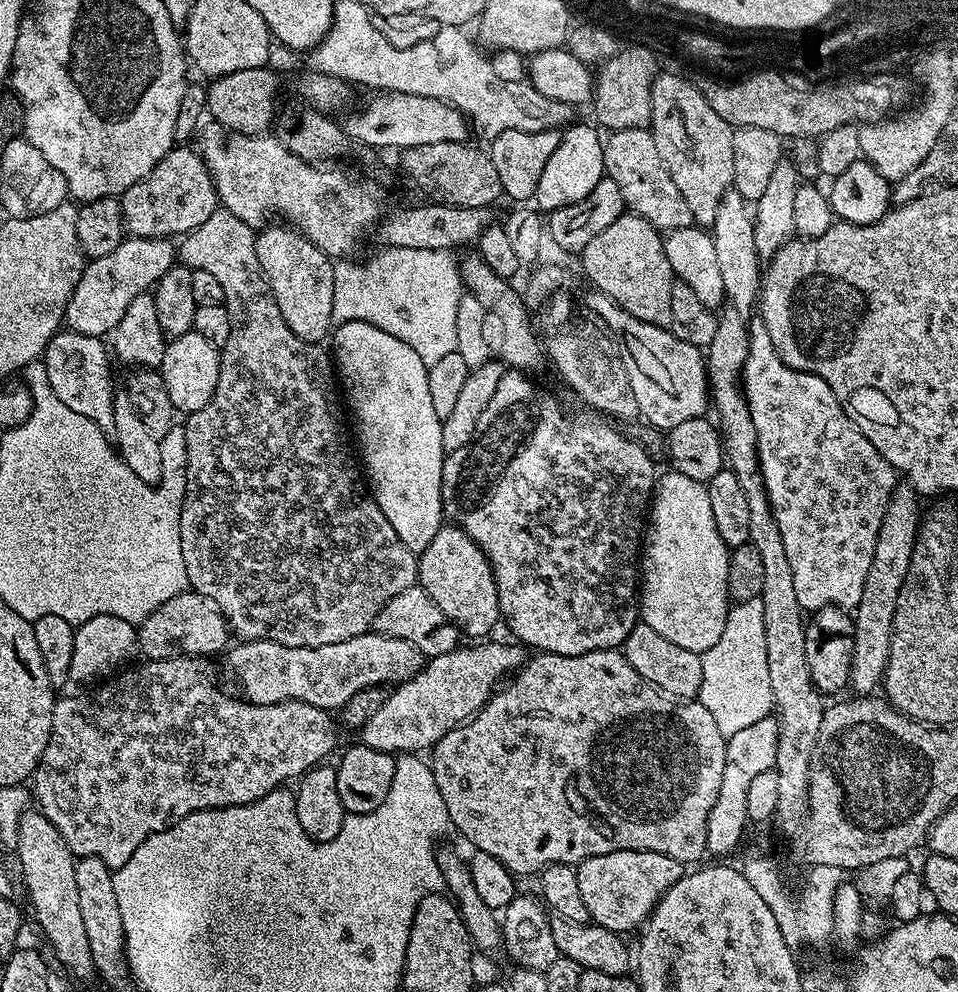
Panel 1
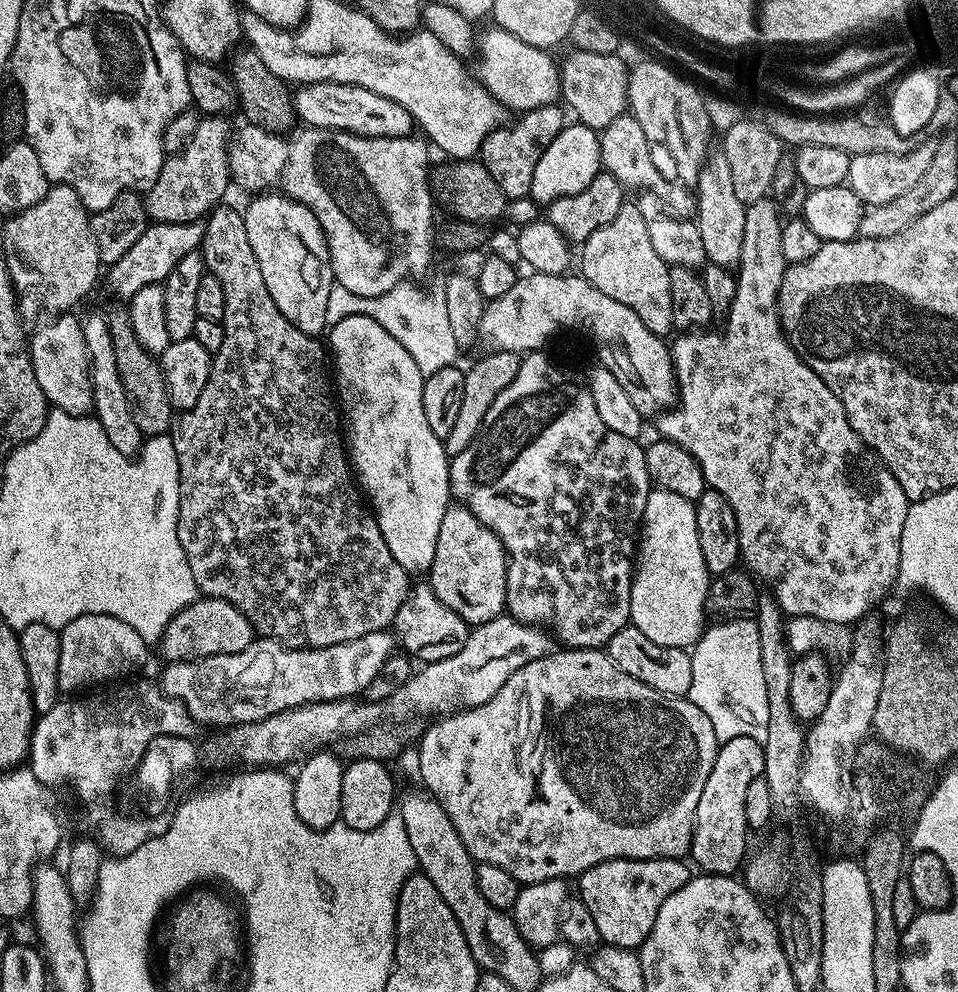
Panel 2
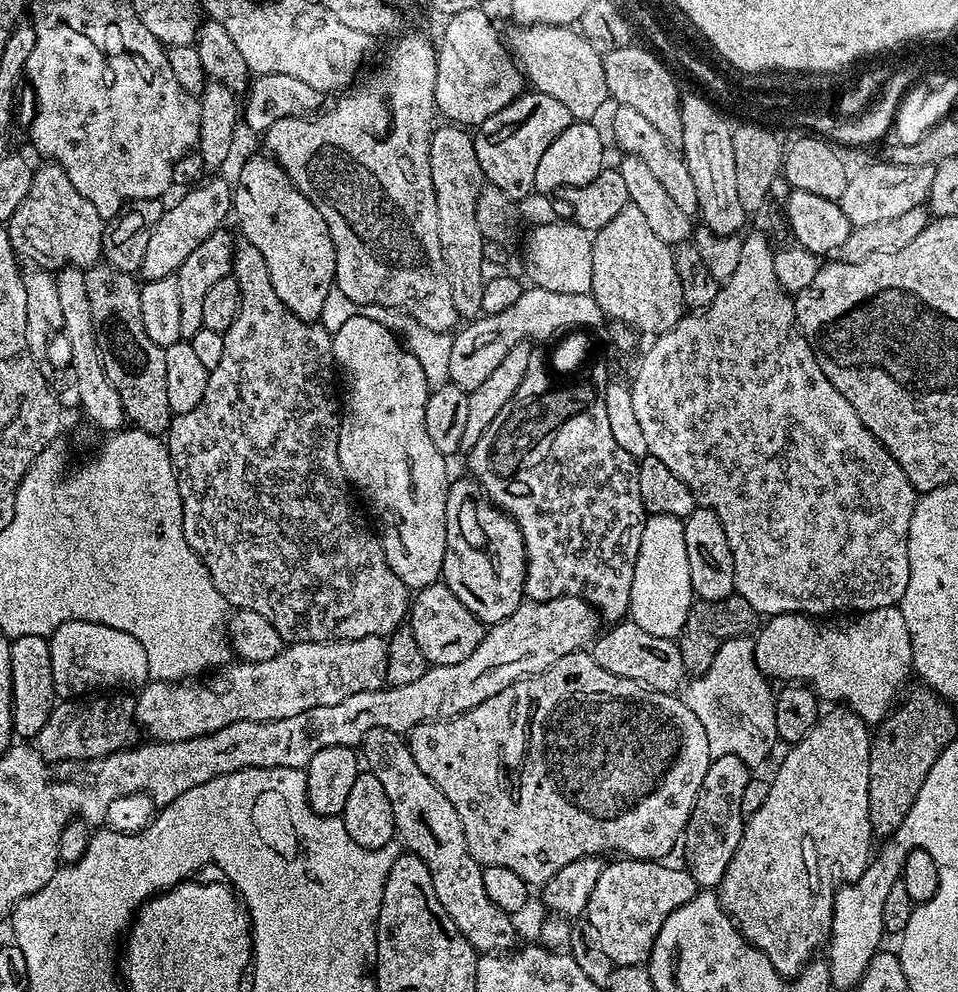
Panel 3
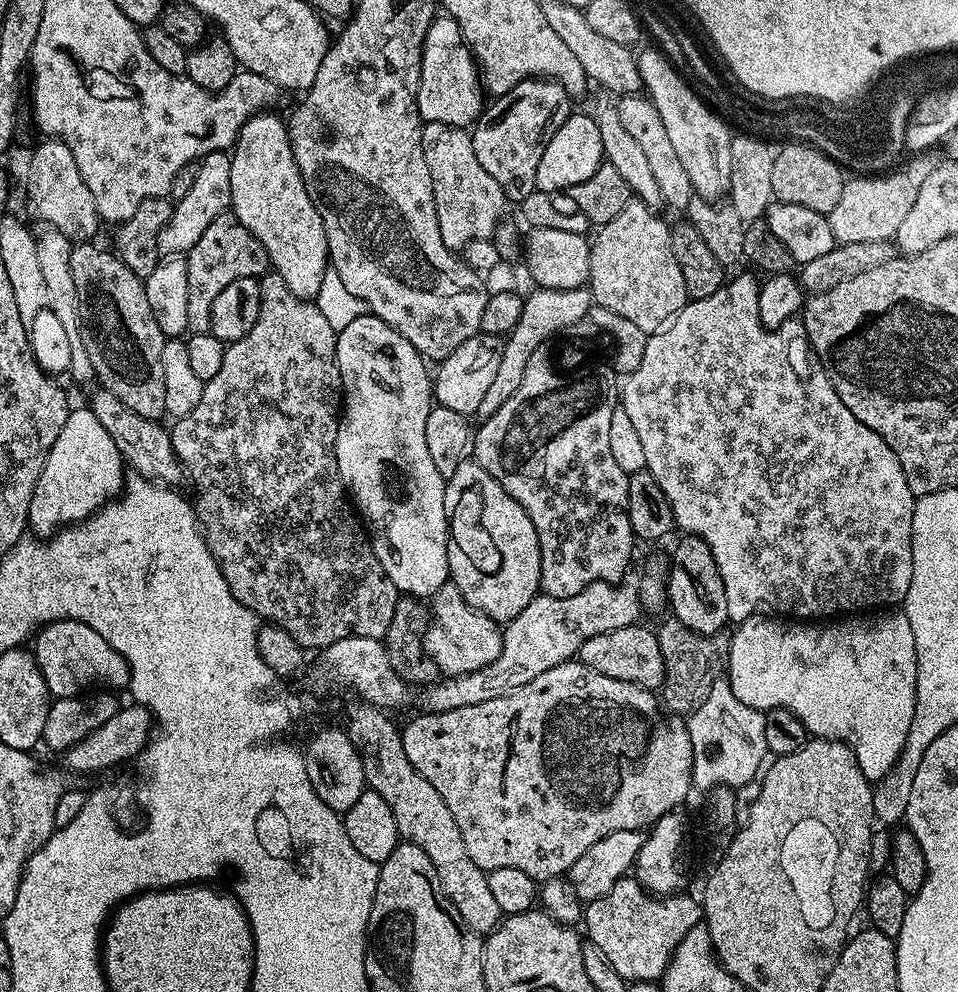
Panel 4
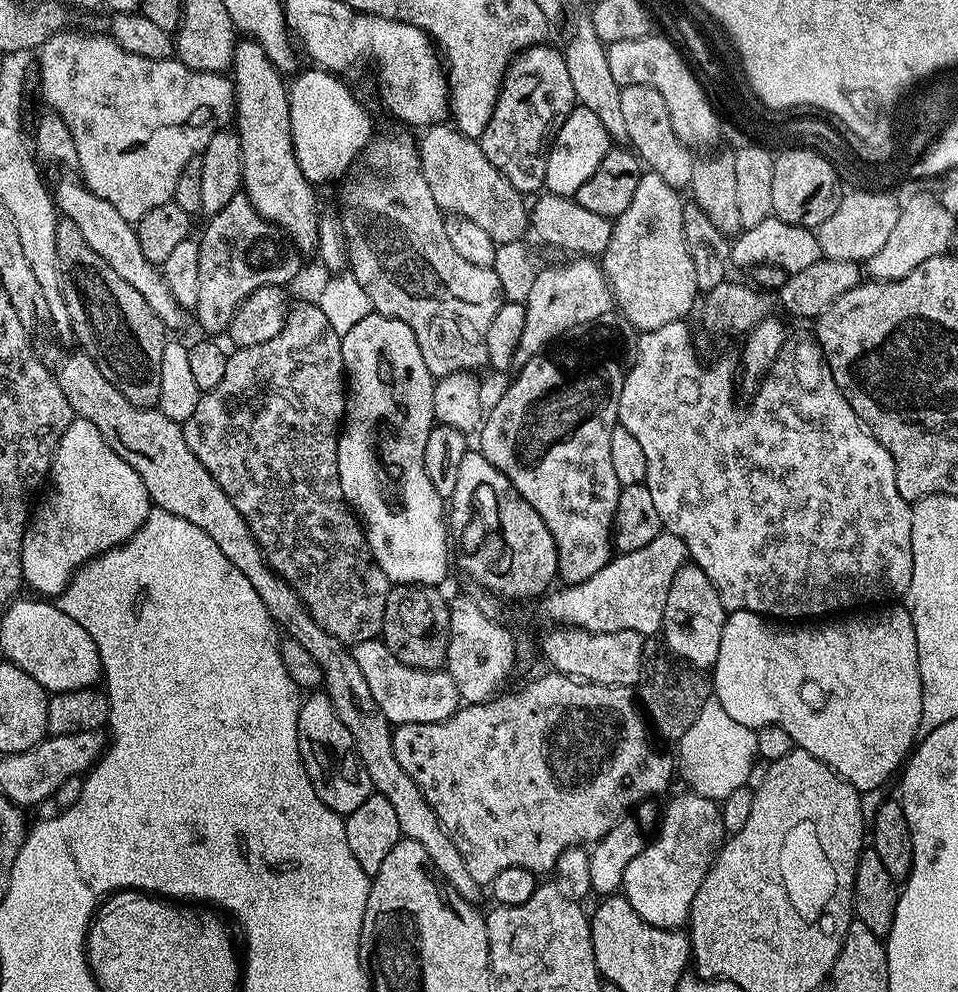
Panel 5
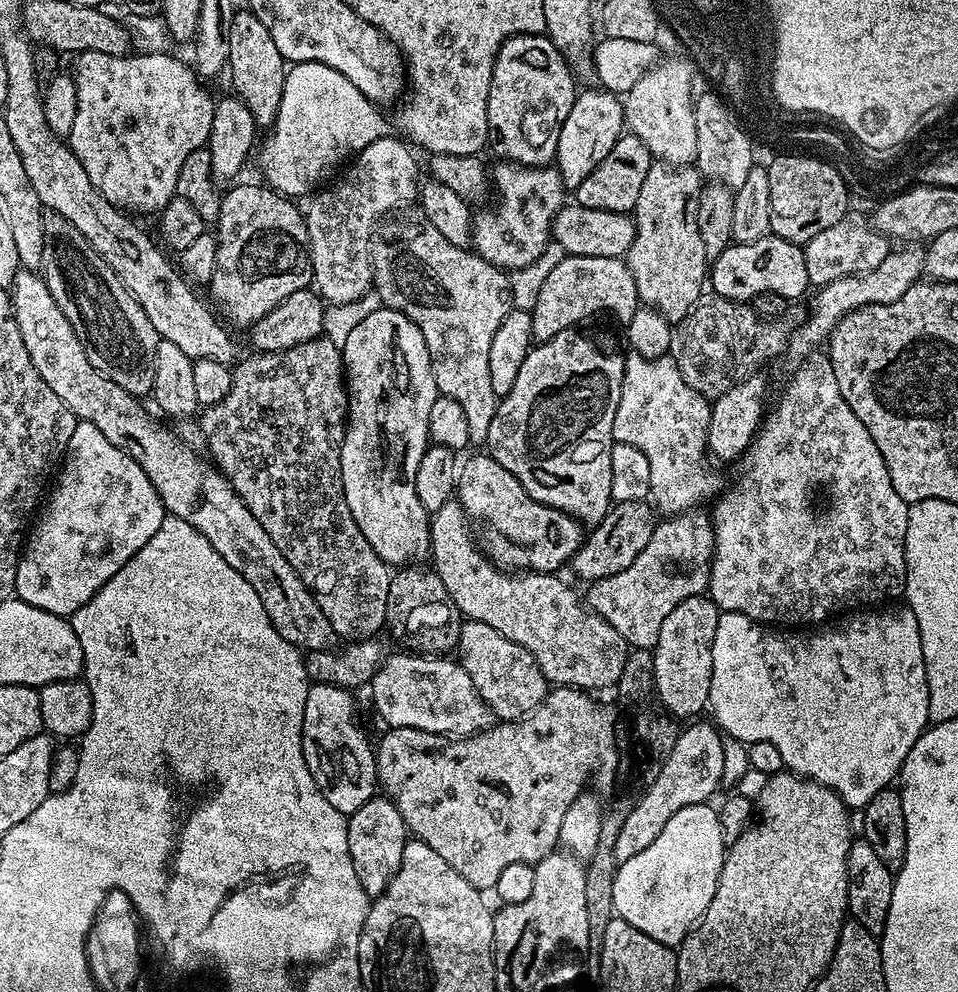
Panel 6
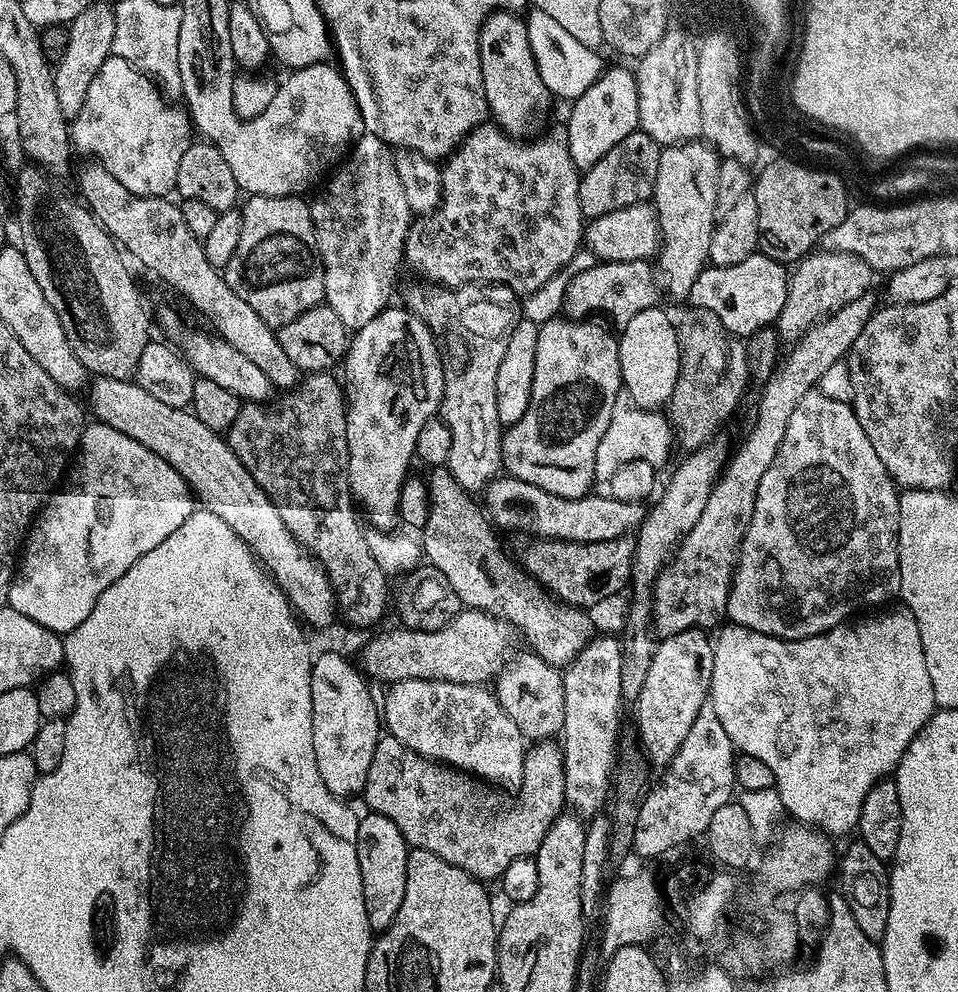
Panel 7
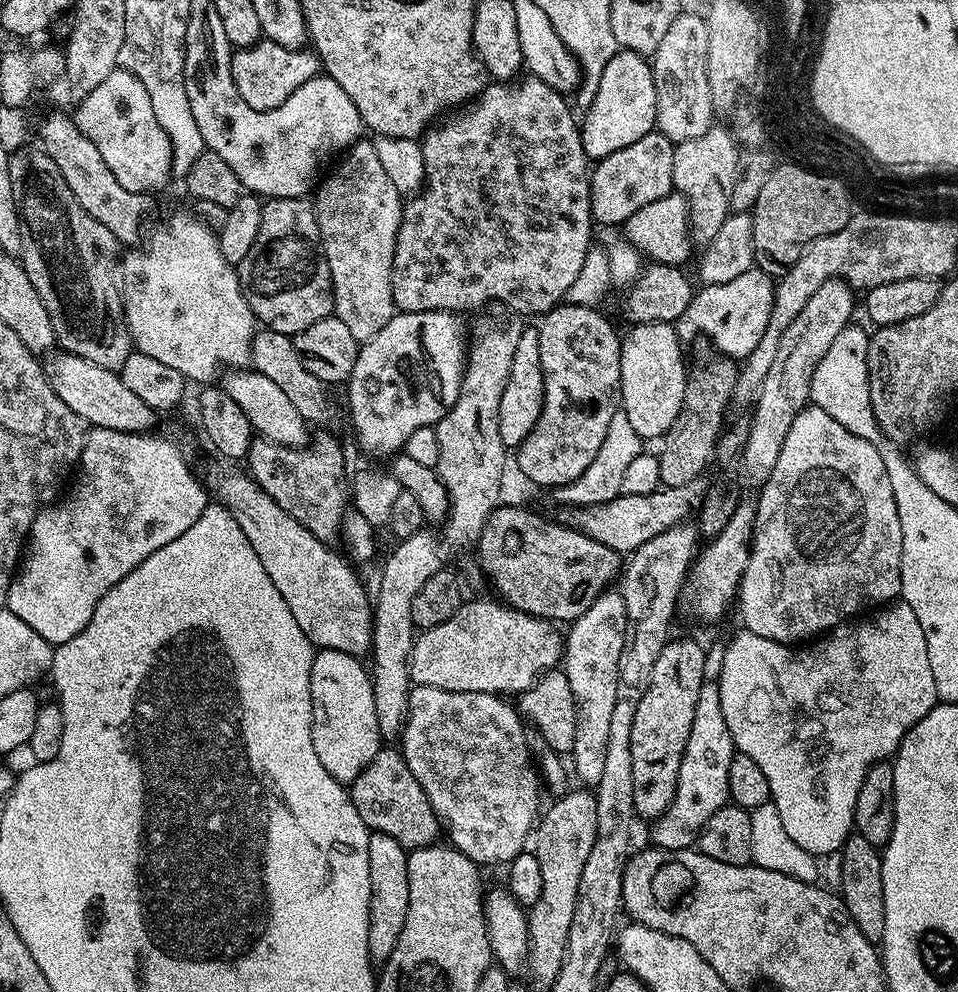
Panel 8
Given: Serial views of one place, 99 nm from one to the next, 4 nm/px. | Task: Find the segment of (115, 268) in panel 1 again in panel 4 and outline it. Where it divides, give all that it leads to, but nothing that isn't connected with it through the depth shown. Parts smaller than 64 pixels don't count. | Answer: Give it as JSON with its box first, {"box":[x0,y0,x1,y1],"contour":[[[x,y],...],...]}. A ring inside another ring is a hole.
{"box":[158,151,232,258],"contour":[[[227,151],[211,152],[198,161],[198,178],[194,181],[194,186],[190,186],[190,191],[178,201],[175,201],[170,216],[170,222],[158,234],[158,250],[161,257],[167,258],[177,254],[187,254],[202,238],[202,233],[206,231],[206,226],[218,218],[218,214],[229,211],[232,207],[230,198],[230,162],[231,155]]]}

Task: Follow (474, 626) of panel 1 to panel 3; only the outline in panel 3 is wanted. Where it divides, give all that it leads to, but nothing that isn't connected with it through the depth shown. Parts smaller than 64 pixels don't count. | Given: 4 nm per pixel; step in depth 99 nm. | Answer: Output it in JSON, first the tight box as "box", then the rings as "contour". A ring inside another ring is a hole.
{"box":[442,479,524,626],"contour":[[[453,479],[448,485],[446,498],[446,554],[442,582],[480,620],[485,626],[491,626],[510,618],[514,610],[522,603],[524,595],[524,543],[522,534],[513,520],[505,513],[493,511],[492,524],[484,529],[480,521],[480,508],[472,496],[480,496],[482,489],[475,479]],[[492,540],[504,540],[508,551],[508,568],[496,557],[496,544]]]}

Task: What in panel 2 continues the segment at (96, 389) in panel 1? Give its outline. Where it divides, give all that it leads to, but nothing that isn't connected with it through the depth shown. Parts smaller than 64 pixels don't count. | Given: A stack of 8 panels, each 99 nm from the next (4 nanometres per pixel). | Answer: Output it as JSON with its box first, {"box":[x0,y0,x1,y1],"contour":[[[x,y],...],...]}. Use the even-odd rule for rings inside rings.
{"box":[30,314,92,416],"contour":[[[72,314],[53,315],[36,333],[30,336],[30,351],[34,378],[42,386],[52,408],[63,408],[70,414],[82,416],[92,412],[92,387],[86,354],[86,340],[81,330],[81,321]]]}

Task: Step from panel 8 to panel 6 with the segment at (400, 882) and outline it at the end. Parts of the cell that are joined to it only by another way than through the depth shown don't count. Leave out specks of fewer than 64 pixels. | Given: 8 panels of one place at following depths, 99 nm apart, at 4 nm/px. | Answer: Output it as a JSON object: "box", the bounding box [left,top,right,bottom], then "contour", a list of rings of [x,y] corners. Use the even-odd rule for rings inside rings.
{"box":[347,794,410,898],"contour":[[[377,794],[370,802],[358,806],[358,810],[354,810],[352,815],[347,817],[347,822],[350,858],[354,862],[354,874],[358,874],[361,893],[369,898],[381,896],[386,886],[390,886],[402,862],[402,850],[410,839],[402,814],[398,814],[393,800],[383,794]]]}

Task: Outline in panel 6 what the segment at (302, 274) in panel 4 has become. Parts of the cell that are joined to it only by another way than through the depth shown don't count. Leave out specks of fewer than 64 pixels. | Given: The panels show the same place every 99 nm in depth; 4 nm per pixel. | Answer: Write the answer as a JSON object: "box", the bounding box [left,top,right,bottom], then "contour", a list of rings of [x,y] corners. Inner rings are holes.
{"box":[227,10,286,129],"contour":[[[250,10],[233,11],[230,22],[230,54],[227,75],[232,75],[231,91],[250,106],[257,129],[271,129],[282,103],[282,92],[286,75],[286,61],[270,38],[270,30]]]}

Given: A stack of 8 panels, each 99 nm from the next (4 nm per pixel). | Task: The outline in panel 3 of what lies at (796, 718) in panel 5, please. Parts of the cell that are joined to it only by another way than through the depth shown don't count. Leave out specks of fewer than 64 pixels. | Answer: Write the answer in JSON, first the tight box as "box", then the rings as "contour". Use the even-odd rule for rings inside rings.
{"box":[754,606,912,725],"contour":[[[897,606],[870,610],[855,618],[837,620],[840,620],[837,624],[828,624],[832,622],[798,612],[765,619],[764,629],[762,624],[754,636],[756,665],[765,677],[777,676],[784,680],[780,682],[799,682],[811,688],[821,701],[841,700],[844,703],[841,705],[855,712],[866,725],[879,725],[891,713],[901,695],[900,687],[903,686],[904,679],[912,672],[912,647],[910,634],[906,630],[906,618],[902,618],[902,610]]]}

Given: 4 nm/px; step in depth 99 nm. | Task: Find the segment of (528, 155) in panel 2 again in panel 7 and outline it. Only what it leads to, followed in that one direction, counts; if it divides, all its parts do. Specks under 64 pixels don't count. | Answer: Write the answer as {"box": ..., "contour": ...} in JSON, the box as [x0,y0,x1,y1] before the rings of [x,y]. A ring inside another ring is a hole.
{"box":[480,12,554,138],"contour":[[[493,12],[486,18],[480,31],[480,61],[482,62],[482,86],[486,90],[486,102],[491,119],[503,132],[507,132],[513,138],[535,137],[545,127],[544,119],[547,118],[548,107],[554,103],[554,100],[543,84],[535,56],[531,52],[525,21],[517,13]]]}

